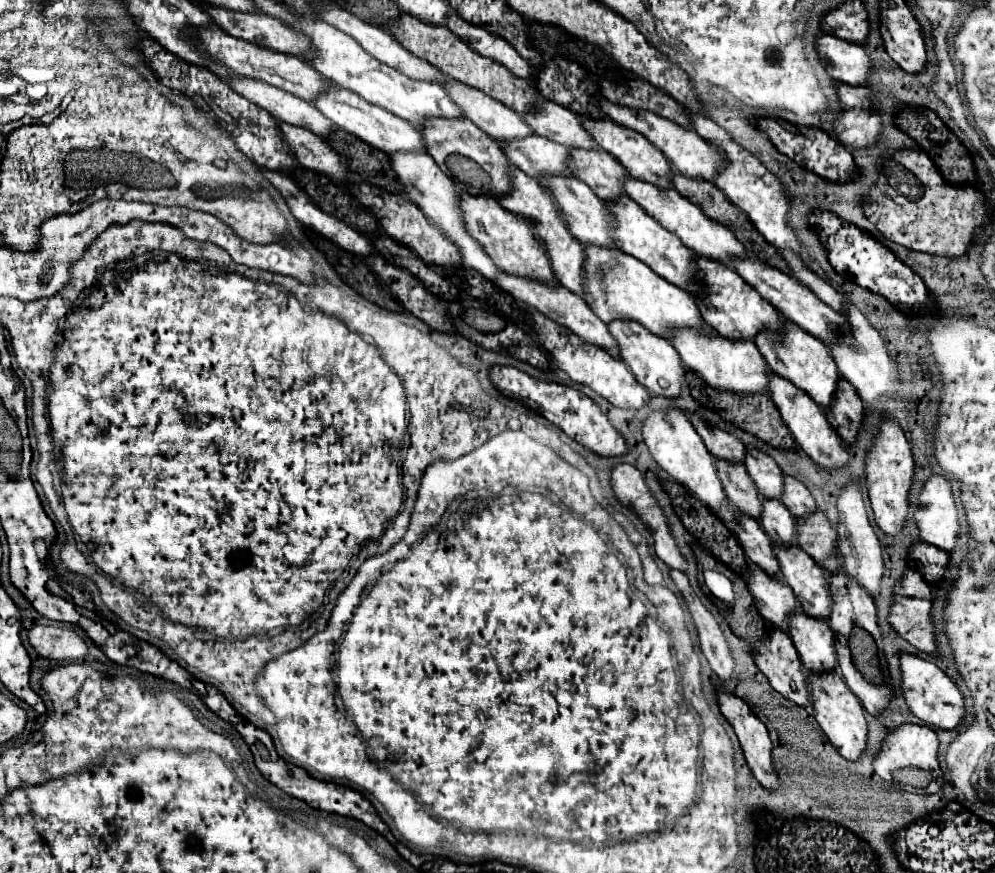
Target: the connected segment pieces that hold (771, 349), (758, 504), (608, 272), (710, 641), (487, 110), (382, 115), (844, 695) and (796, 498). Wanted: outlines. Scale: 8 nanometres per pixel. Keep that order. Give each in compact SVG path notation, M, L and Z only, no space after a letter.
M787 322L787 342L783 342L783 346L779 346L779 342L767 342L767 338L759 338L759 342L755 342L755 344L759 346L763 358L767 360L767 366L771 368L771 372L775 376L789 380L791 384L795 384L797 388L807 392L819 406L823 406L823 408L831 406L831 402L835 400L835 394L837 394L841 374L837 370L837 364L835 364L829 348L823 342L819 342L817 338L811 338L811 334L803 334L803 330L799 330L799 326Z
M719 460L717 472L729 502L733 502L733 506L739 508L739 512L755 520L761 520L763 500L759 498L759 490L755 490L755 482L751 482L751 476L747 474L745 466Z
M587 246L587 280L591 282L591 298L583 298L591 304L591 310L599 314L603 322L613 320L635 320L653 334L673 342L673 330L699 330L703 334L717 334L699 312L699 306L691 294L683 288L667 282L655 274L641 260L631 258L621 250L599 250L597 246Z
M671 570L671 578L677 584L677 590L685 598L685 604L689 606L689 610L693 614L693 620L695 620L697 632L699 632L699 646L701 646L705 658L709 660L711 670L721 680L731 680L735 674L735 660L733 660L731 648L723 636L721 626L717 624L713 614L701 604L701 600L697 598L697 594L693 592L693 588L689 584L689 578L683 572Z
M451 82L445 90L467 110L467 118L499 142L513 142L533 136L533 128L523 120L523 116L503 102L487 96L477 88L469 88L461 82Z
M331 86L321 98L317 98L315 108L319 112L323 112L329 120L333 120L337 126L341 126L343 130L355 134L357 138L361 138L363 142L371 144L373 148L379 148L387 154L395 154L395 152L427 152L427 144L425 138L421 134L419 128L415 128L413 124L409 124L407 120L389 114L387 110L369 104L367 100L363 100L361 96L357 96L355 92L349 92L341 86Z
M809 674L809 686L811 686L811 696L813 696L813 710L819 726L827 734L829 742L835 746L835 750L847 758L849 762L857 762L865 750L867 750L867 720L865 720L865 710L857 696L847 688L843 678L839 674L831 674L831 678L815 678L815 674Z
M785 476L781 502L791 510L791 514L795 518L803 518L803 516L817 512L817 502L811 496L811 492L799 480L795 480L791 476Z

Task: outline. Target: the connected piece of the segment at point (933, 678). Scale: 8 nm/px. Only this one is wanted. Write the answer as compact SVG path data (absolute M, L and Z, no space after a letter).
M901 654L901 670L903 670L903 694L907 698L907 706L917 718L921 718L929 726L943 730L953 730L963 722L965 698L957 684L941 668L923 658Z

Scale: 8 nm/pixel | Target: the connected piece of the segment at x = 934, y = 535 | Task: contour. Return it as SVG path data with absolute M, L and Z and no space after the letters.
M931 476L923 486L919 504L921 510L915 514L915 522L923 540L945 552L953 552L957 548L961 526L957 520L951 482L943 476Z

